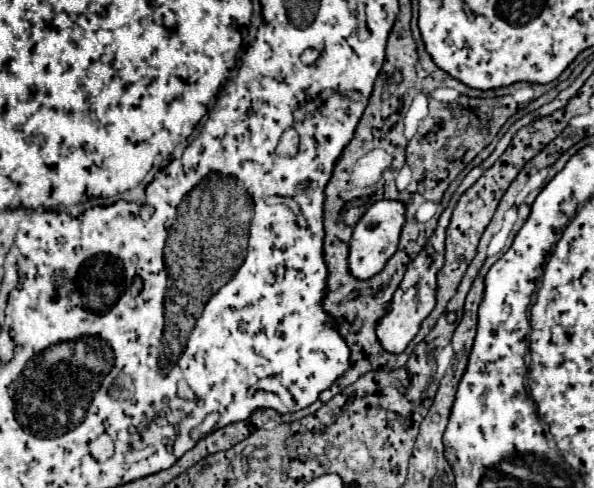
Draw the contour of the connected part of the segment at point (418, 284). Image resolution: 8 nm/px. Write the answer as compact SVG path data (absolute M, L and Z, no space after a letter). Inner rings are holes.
M480 166L472 168L472 170L466 174L466 178L462 180L462 184L458 186L458 190L456 190L454 196L452 196L452 202L450 202L448 210L440 216L438 228L434 230L434 236L426 242L424 250L408 264L406 274L404 274L404 280L400 282L398 290L394 292L394 296L392 296L392 300L390 300L390 310L376 322L376 336L378 336L378 342L382 344L382 348L384 348L386 352L392 352L392 354L404 352L404 348L408 346L408 342L418 334L420 322L432 312L432 308L434 308L434 304L436 304L436 272L438 272L438 270L442 268L442 264L444 264L444 230L446 230L448 222L450 222L450 210L452 210L452 206L456 204L456 200L458 200L482 174L484 174L484 168L480 168Z

